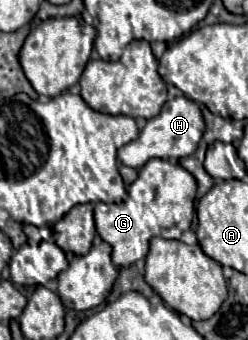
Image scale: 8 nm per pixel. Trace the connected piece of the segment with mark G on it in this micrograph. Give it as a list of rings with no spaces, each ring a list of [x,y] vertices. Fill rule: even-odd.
[[[151,159],[139,169],[139,175],[129,185],[129,191],[126,192],[125,186],[125,193],[127,199],[121,203],[92,203],[97,233],[113,247],[111,257],[117,267],[129,267],[143,259],[147,255],[151,237],[161,235],[165,239],[179,239],[181,233],[191,227],[197,185],[191,173],[187,173],[181,165],[163,159]]]

